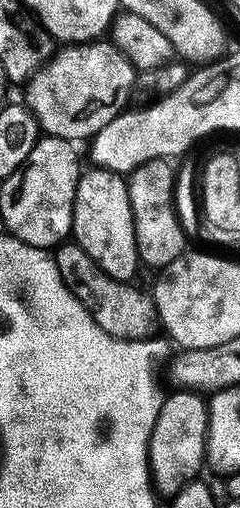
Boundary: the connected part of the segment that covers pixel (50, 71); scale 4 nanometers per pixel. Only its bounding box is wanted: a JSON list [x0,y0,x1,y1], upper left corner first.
[26,40,138,143]

